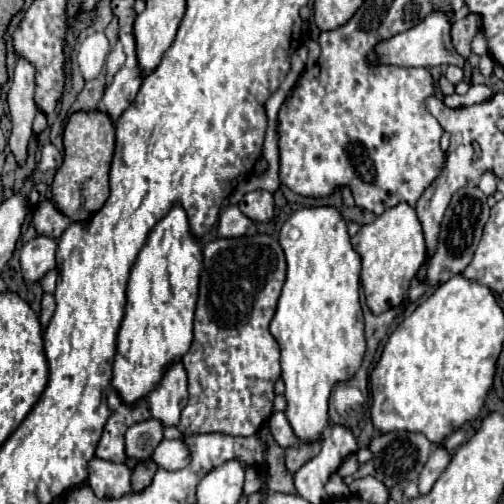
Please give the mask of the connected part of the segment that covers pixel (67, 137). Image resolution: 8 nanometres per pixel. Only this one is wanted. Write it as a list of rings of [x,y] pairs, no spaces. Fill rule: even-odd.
[[[74,112],[64,128],[64,162],[52,184],[52,200],[72,220],[86,220],[106,202],[108,174],[114,156],[114,122],[106,112]]]

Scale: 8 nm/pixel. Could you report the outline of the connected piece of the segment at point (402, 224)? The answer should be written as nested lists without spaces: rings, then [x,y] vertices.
[[[404,202],[394,208],[388,208],[374,222],[364,224],[352,238],[352,244],[362,256],[360,280],[366,296],[366,306],[372,310],[372,314],[380,314],[388,308],[398,306],[408,294],[410,282],[416,276],[418,268],[426,260],[422,226],[416,218],[414,208]]]

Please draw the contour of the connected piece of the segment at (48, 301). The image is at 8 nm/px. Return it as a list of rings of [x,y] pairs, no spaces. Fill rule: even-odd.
[[[44,294],[44,298],[42,298],[42,312],[40,312],[40,322],[42,322],[42,326],[46,328],[48,326],[48,322],[50,322],[50,318],[52,318],[52,314],[54,314],[54,308],[56,308],[56,300],[54,300],[54,296],[52,294]]]

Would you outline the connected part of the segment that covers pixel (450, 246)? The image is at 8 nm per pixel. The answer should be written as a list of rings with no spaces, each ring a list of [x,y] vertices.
[[[464,186],[454,194],[454,198],[452,198],[448,210],[446,210],[446,216],[442,220],[440,250],[436,250],[436,254],[428,262],[428,274],[426,274],[428,284],[434,286],[434,284],[440,284],[440,282],[446,282],[452,276],[460,274],[470,264],[470,260],[476,252],[476,246],[482,238],[484,224],[488,222],[488,214],[490,214],[490,206],[488,206],[486,196],[480,188]]]

